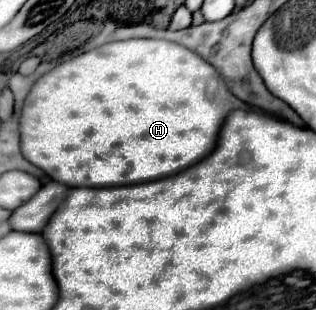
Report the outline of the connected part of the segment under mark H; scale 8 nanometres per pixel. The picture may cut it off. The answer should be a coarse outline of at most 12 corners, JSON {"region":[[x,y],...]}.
{"region":[[113,41],[31,87],[21,153],[67,187],[207,157],[243,103],[197,53]]}

